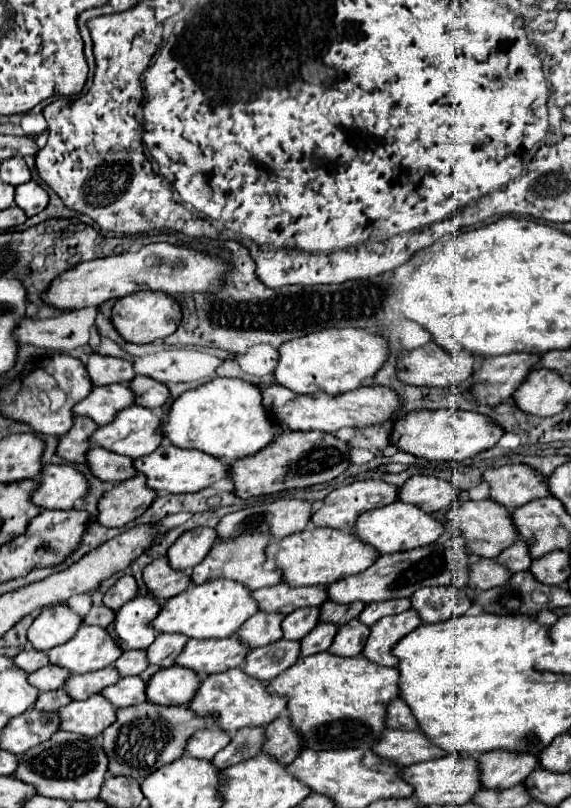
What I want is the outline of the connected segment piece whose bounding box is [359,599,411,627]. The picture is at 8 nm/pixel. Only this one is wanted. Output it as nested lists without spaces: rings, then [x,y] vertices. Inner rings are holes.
[[[409,599],[379,601],[379,603],[373,603],[373,605],[367,605],[367,607],[363,609],[363,613],[359,615],[359,619],[361,619],[367,627],[371,627],[371,625],[375,625],[381,617],[385,617],[385,615],[397,615],[397,613],[407,611],[407,609],[411,609]]]

